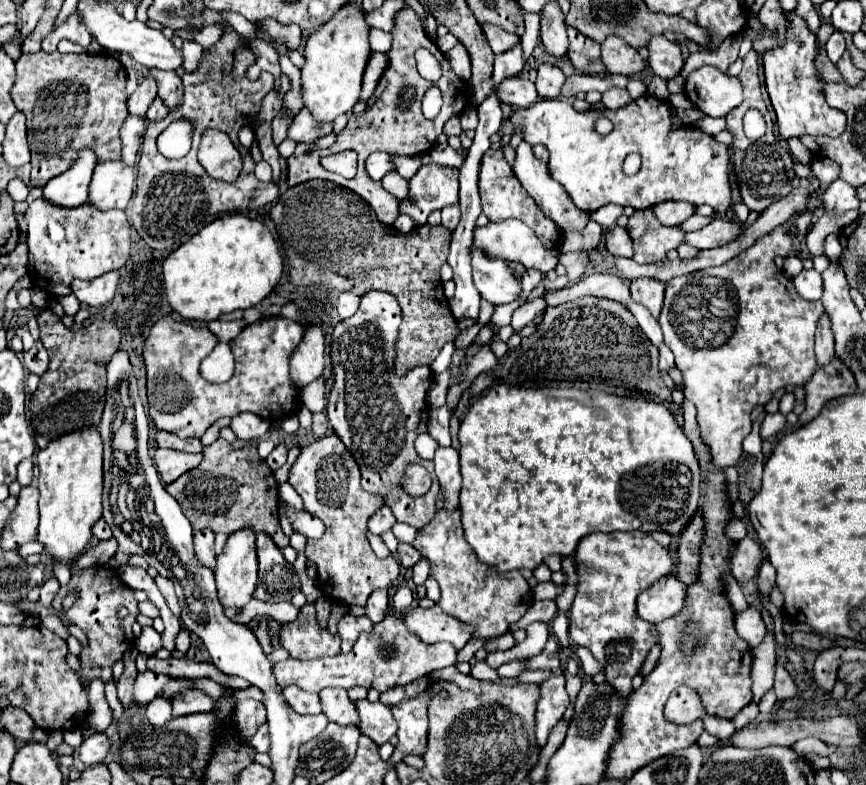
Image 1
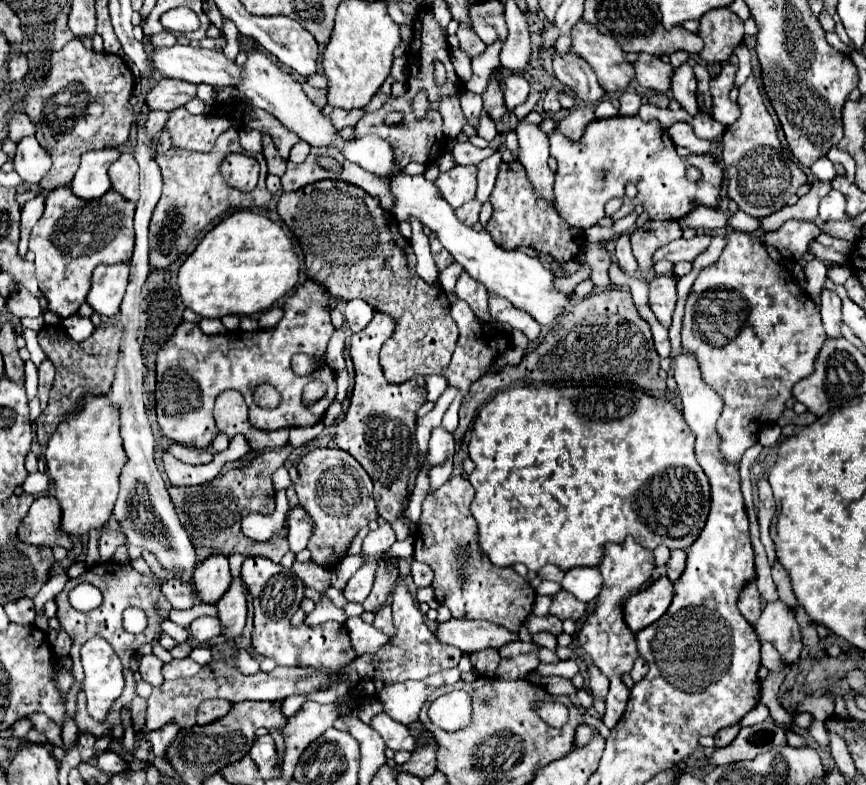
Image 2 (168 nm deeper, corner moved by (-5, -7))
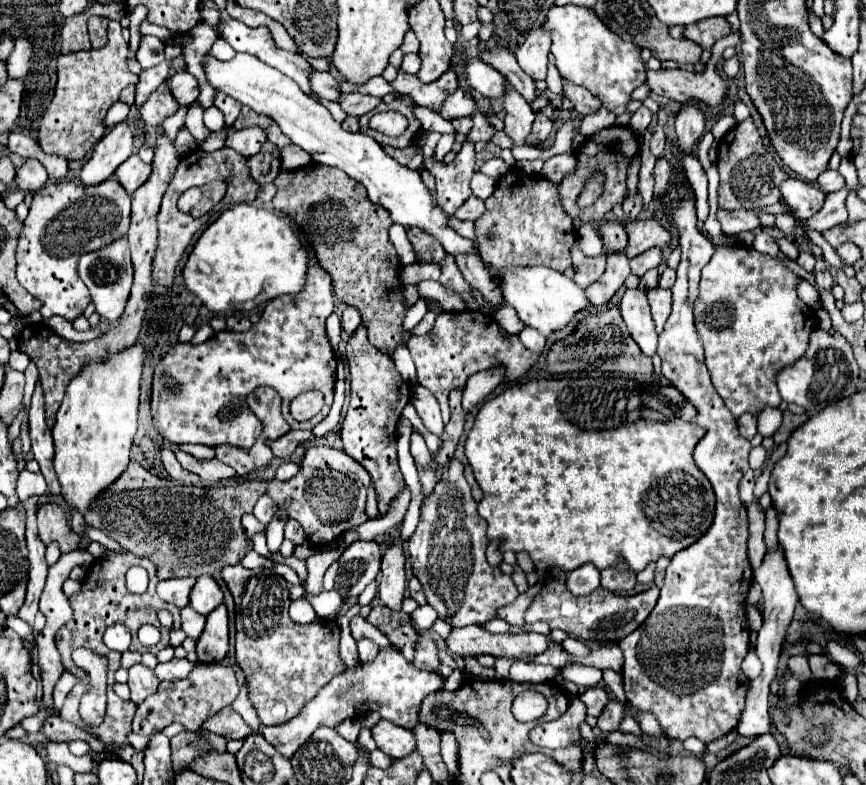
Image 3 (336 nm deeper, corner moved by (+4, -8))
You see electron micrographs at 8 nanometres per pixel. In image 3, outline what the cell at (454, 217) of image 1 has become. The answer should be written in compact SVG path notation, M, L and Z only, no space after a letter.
M469 197L457 211L455 211L455 217L457 219L469 219L469 221L475 221L477 217L481 217L485 211L485 203L477 197Z

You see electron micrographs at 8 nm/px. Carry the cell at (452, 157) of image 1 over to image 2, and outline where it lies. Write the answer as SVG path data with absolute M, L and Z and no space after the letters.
M464 142L464 144L456 144L454 148L452 148L452 154L454 154L454 158L456 158L456 164L462 164L462 166L476 166L476 164L480 164L484 158L488 158L490 154L494 154L495 151L490 148L478 148L476 146L472 146L470 142Z

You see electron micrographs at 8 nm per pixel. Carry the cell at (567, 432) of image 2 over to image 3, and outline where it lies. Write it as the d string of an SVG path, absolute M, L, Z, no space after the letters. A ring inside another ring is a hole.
M603 373L599 377L581 377L581 379L541 379L541 381L529 381L529 383L519 383L503 391L501 395L485 401L475 417L473 429L467 435L465 441L465 455L469 459L469 465L473 467L473 475L483 489L483 499L477 503L479 515L487 521L487 537L489 541L499 539L499 549L513 551L513 553L529 553L531 561L539 571L549 571L549 569L561 569L561 571L571 571L577 569L579 565L593 563L597 569L607 569L615 565L617 557L623 555L631 571L641 571L645 569L647 563L657 561L661 555L673 557L677 551L689 547L695 543L711 525L713 511L715 511L715 495L713 489L707 481L707 477L697 469L693 461L693 449L697 441L703 437L703 429L697 425L691 425L691 417L695 415L693 405L685 401L685 397L675 389L675 387L653 387L649 389L651 393L635 393L633 383L635 379L625 379L621 375L613 373ZM629 407L643 407L643 415L639 417L629 417Z

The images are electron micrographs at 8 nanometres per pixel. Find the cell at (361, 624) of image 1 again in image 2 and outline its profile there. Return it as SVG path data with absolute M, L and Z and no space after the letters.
M352 616L346 620L346 630L352 640L352 648L356 654L372 654L390 642L390 636L376 630L372 624L366 624L360 616Z

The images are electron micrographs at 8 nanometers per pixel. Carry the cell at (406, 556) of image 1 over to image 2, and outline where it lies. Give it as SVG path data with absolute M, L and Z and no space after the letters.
M412 562L412 578L414 578L414 584L416 588L426 588L432 584L432 570L428 568L428 564L422 564L422 562Z

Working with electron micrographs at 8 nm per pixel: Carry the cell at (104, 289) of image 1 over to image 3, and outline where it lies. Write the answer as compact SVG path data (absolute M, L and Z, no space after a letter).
M127 237L113 241L105 249L99 249L99 251L93 251L93 253L85 253L79 259L79 277L87 285L87 289L91 293L91 303L95 305L97 313L101 315L101 319L117 321L121 317L123 309L125 309L125 303L127 303L127 297L129 297L129 289L131 289L131 281L133 281L133 265L131 265Z

